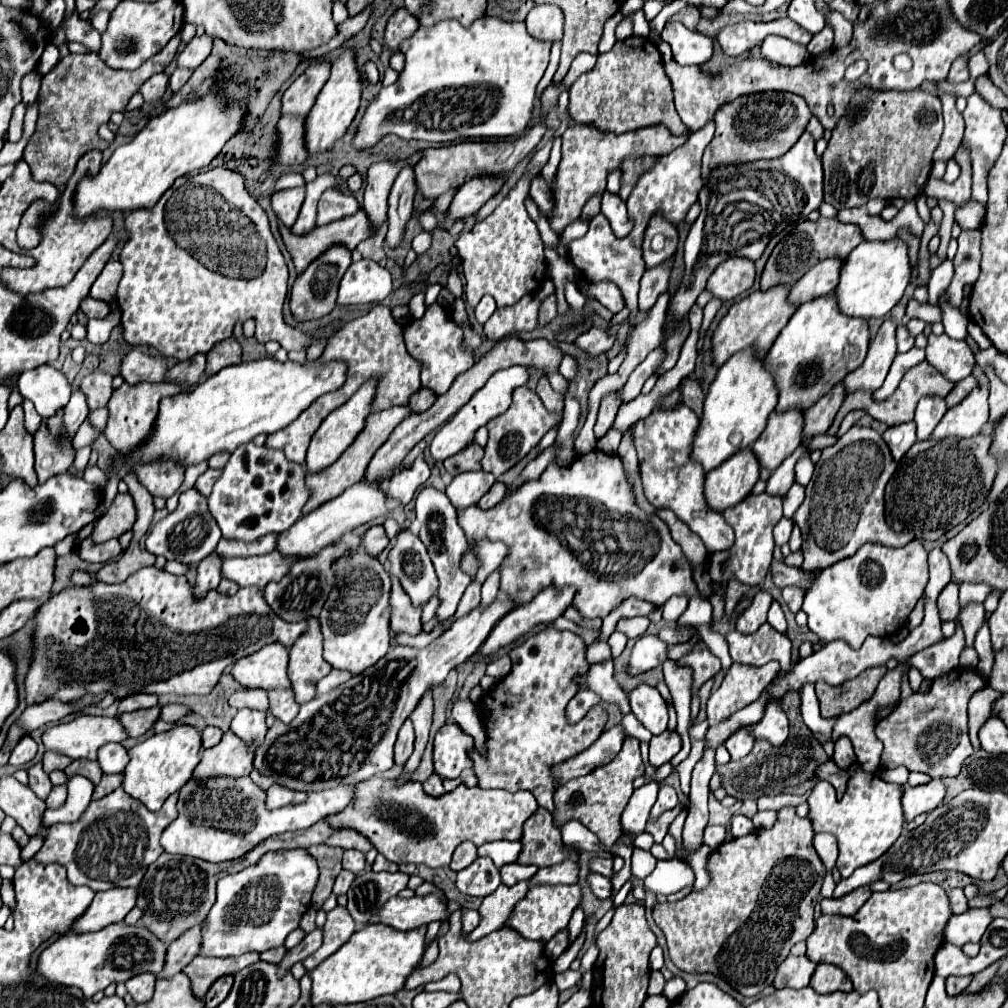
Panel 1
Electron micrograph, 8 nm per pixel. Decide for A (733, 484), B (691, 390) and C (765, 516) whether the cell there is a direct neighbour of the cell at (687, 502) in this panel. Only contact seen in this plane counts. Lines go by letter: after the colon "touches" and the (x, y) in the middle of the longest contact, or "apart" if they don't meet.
A: touches (705, 498)
B: touches (692, 410)
C: touches (733, 535)

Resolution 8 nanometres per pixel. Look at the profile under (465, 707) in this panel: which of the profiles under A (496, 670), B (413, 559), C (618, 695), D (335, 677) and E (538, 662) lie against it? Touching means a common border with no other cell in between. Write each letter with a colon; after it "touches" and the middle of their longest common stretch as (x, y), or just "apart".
A: apart
B: apart
C: apart
D: apart
E: touches (484, 736)

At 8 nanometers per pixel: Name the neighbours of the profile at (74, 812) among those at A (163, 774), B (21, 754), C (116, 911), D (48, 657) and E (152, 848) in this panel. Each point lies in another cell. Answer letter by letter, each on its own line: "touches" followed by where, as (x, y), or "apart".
A: apart
B: apart
C: apart
D: apart
E: touches (71, 822)

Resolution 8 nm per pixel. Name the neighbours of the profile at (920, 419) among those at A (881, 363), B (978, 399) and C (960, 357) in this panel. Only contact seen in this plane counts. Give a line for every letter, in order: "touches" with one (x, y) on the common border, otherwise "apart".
A: apart
B: touches (939, 422)
C: apart

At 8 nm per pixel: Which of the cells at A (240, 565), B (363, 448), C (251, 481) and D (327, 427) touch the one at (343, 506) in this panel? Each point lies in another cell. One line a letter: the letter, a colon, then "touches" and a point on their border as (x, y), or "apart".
A: touches (286, 556)
B: touches (331, 498)
C: touches (289, 526)
D: apart

